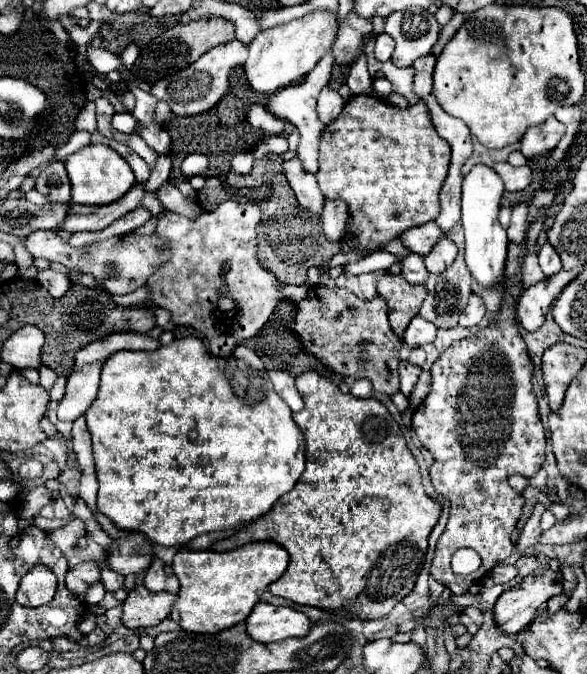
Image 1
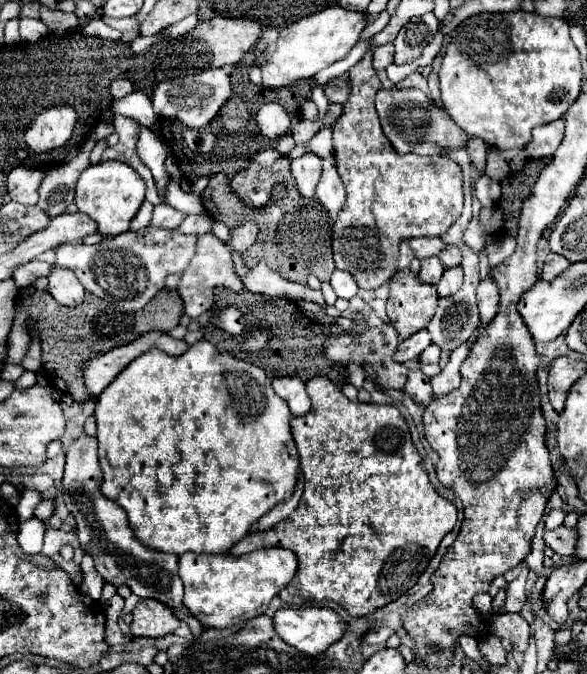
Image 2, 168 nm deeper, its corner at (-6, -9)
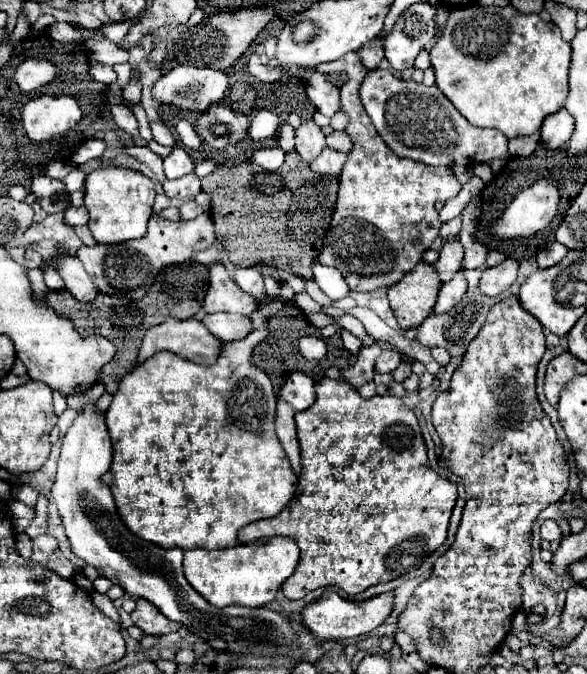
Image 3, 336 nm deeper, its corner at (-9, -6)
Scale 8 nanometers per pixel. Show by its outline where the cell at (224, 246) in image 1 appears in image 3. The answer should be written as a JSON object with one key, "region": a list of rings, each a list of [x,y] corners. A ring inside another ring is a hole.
{"region":[[[222,264],[208,266],[208,292],[204,296],[204,312],[236,312],[236,314],[250,314],[256,310],[256,302],[250,294],[242,292],[238,284],[228,276]]]}

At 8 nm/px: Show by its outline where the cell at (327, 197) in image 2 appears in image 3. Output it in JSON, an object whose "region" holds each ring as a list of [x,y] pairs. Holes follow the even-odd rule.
{"region":[[[324,148],[322,154],[312,162],[312,170],[320,176],[340,176],[342,174],[342,168],[344,168],[344,160],[346,160],[346,154],[342,152],[336,152],[336,150],[330,150],[330,148]]]}

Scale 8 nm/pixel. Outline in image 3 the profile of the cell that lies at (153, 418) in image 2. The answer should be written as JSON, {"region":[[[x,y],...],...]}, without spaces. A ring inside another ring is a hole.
{"region":[[[262,326],[256,332],[250,332],[248,338],[244,340],[234,340],[234,342],[224,342],[220,356],[216,360],[216,364],[212,366],[200,366],[194,362],[188,362],[172,352],[158,352],[156,356],[148,358],[144,364],[136,366],[132,372],[128,372],[128,376],[124,376],[124,380],[118,386],[118,392],[112,398],[110,408],[106,410],[104,418],[106,418],[106,426],[108,426],[108,434],[112,440],[112,448],[114,448],[114,460],[110,470],[102,476],[102,482],[110,486],[114,500],[116,500],[116,508],[124,520],[124,524],[142,540],[154,542],[162,548],[172,548],[178,546],[182,550],[192,550],[192,548],[206,548],[206,550],[222,550],[222,548],[232,548],[236,546],[236,534],[242,526],[262,520],[262,518],[272,518],[276,514],[282,512],[282,508],[292,500],[292,496],[296,494],[296,476],[292,472],[290,460],[286,458],[286,452],[274,432],[274,418],[276,418],[276,404],[278,404],[278,396],[272,388],[270,378],[252,364],[252,350],[256,346],[256,342],[262,342],[268,338],[268,328]]]}

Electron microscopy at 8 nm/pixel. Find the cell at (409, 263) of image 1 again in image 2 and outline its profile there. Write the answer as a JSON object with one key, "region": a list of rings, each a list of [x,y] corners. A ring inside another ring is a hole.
{"region":[[[427,257],[427,259],[421,261],[419,277],[421,277],[421,281],[425,281],[425,283],[437,285],[439,279],[441,279],[441,275],[443,275],[443,271],[445,271],[445,267],[443,267],[443,263],[441,263],[437,257]]]}

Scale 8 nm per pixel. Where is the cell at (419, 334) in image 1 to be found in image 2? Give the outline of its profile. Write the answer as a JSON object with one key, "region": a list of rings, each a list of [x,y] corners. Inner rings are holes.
{"region":[[[421,329],[417,331],[415,335],[411,335],[409,339],[403,339],[399,345],[397,345],[397,351],[393,353],[393,359],[397,363],[405,363],[405,361],[411,361],[411,359],[417,359],[421,355],[421,351],[431,343],[429,339],[429,331],[427,329]]]}

